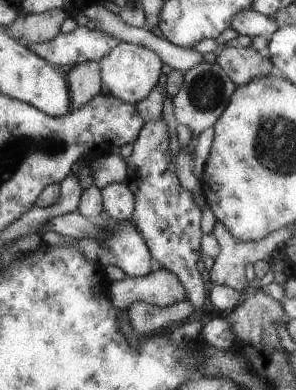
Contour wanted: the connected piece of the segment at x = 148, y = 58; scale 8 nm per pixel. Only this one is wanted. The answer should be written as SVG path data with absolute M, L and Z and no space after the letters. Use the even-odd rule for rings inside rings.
M118 43L111 48L98 62L101 78L101 92L104 95L112 96L119 101L130 103L148 96L148 92L161 83L162 66L160 57L152 50L132 43Z

